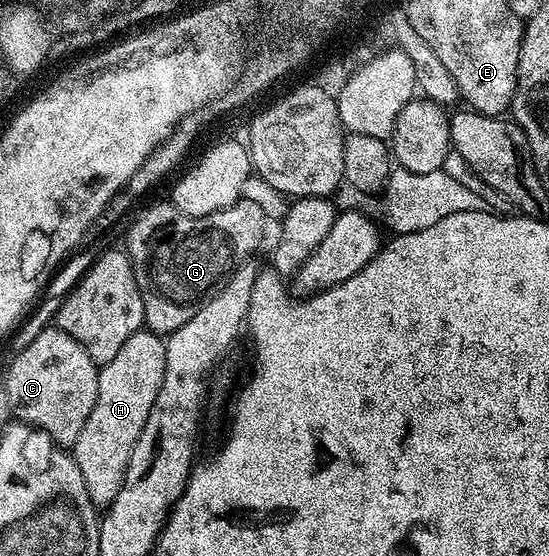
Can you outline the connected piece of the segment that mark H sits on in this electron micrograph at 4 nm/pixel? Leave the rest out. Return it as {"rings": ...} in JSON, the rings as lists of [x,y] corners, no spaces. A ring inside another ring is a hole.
{"rings":[[[140,329],[129,337],[129,341],[125,341],[125,345],[121,345],[113,361],[99,367],[97,401],[73,448],[77,469],[81,469],[81,477],[85,477],[85,489],[96,508],[106,509],[113,497],[121,493],[133,445],[137,445],[137,439],[145,429],[149,409],[153,409],[157,389],[161,389],[161,377],[165,377],[164,340],[164,336]]]}

